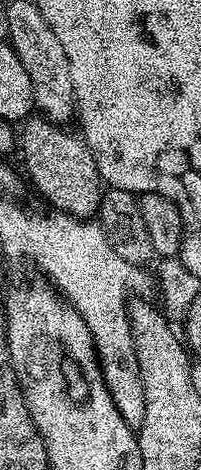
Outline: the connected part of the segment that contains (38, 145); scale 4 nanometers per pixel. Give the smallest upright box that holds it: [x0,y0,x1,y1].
[17,114,105,220]

